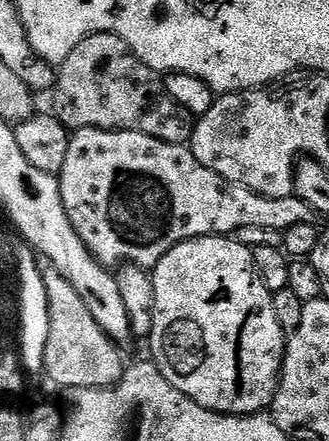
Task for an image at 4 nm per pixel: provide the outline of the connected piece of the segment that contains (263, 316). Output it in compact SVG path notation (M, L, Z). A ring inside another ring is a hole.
M215 236L212 238L193 238L187 242L178 242L176 248L168 251L164 257L152 267L154 280L154 319L152 332L148 339L150 345L149 357L158 371L184 396L196 400L204 408L217 414L260 414L273 403L274 394L278 390L278 375L282 373L282 358L286 355L287 331L280 328L280 320L276 320L276 312L272 308L273 294L260 280L254 267L254 251L240 244L233 236Z

